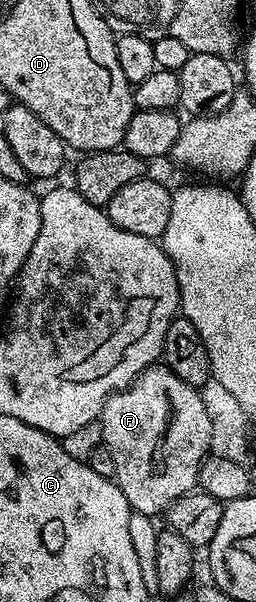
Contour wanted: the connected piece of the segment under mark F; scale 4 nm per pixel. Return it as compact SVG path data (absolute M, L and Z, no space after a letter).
M165 364L149 366L131 386L111 394L102 404L100 421L102 445L112 452L112 464L116 464L113 479L120 492L124 492L133 513L161 515L180 496L191 493L199 485L202 461L210 454L210 441L214 437L212 420L204 408L199 387L184 384Z

